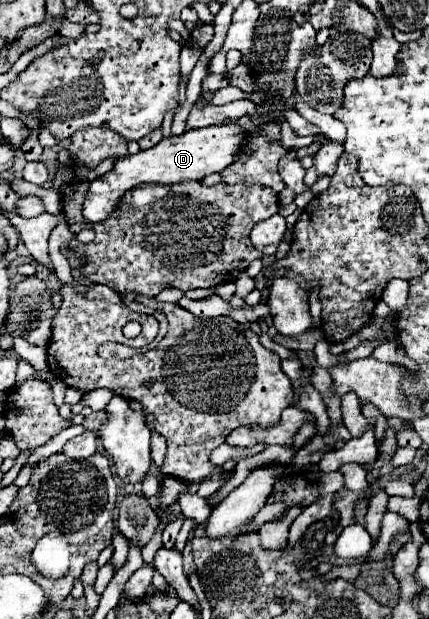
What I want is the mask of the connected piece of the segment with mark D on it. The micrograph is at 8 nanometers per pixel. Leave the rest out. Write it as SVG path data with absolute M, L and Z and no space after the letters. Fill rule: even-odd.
M219 124L219 126L205 126L197 130L187 130L181 136L163 138L157 146L149 150L141 150L135 156L119 158L115 168L105 176L91 182L83 216L87 222L103 222L107 214L111 214L121 200L121 196L137 188L141 184L175 184L183 180L201 180L213 172L223 172L229 164L239 160L241 150L247 148L247 130L237 124Z

